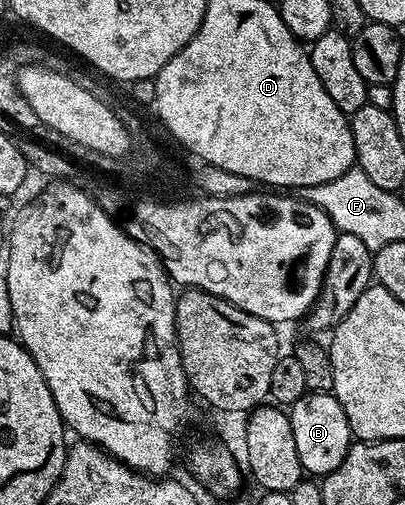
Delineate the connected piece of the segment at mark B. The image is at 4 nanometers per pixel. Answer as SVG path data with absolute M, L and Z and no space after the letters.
M310 391L303 394L288 407L296 453L300 453L300 465L307 476L325 477L340 465L340 461L344 461L350 448L352 436L348 417L333 393Z

